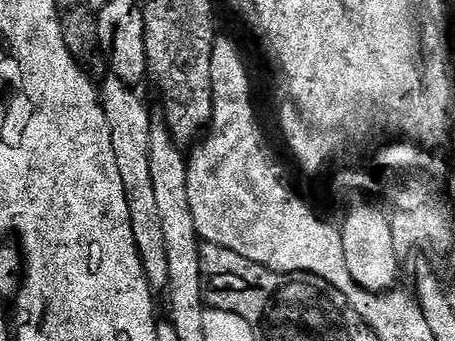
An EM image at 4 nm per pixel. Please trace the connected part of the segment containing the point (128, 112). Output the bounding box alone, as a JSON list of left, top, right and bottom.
[99,75,169,291]

